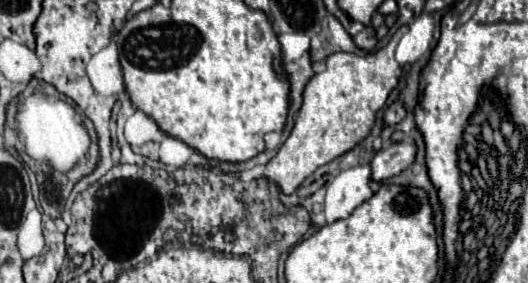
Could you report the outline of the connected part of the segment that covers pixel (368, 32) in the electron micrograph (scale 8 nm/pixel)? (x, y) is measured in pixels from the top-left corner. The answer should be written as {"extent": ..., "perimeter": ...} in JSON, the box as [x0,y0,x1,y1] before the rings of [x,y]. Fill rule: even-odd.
{"extent":[354,26,376,50],"perimeter":[[[366,26],[362,32],[358,32],[354,36],[354,42],[362,50],[372,50],[376,46],[376,32],[374,32],[374,28],[372,26]]]}

